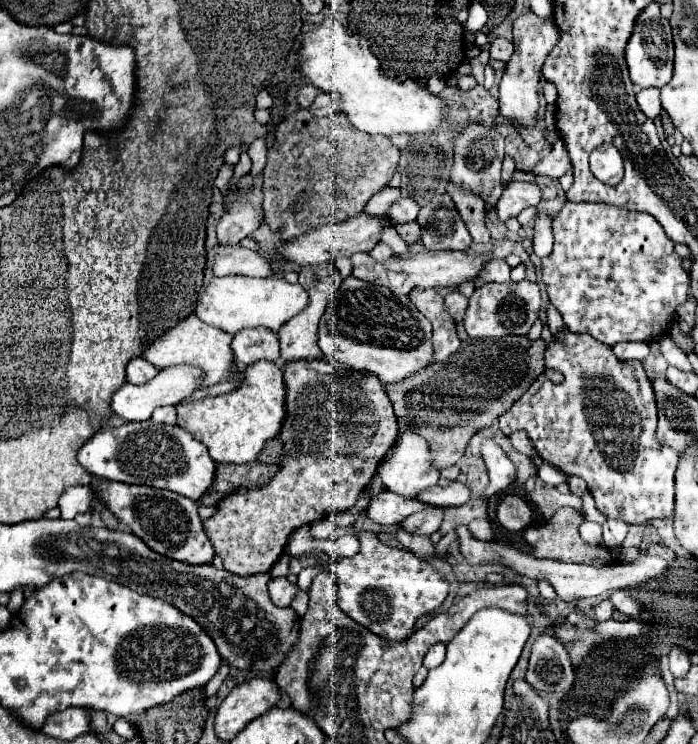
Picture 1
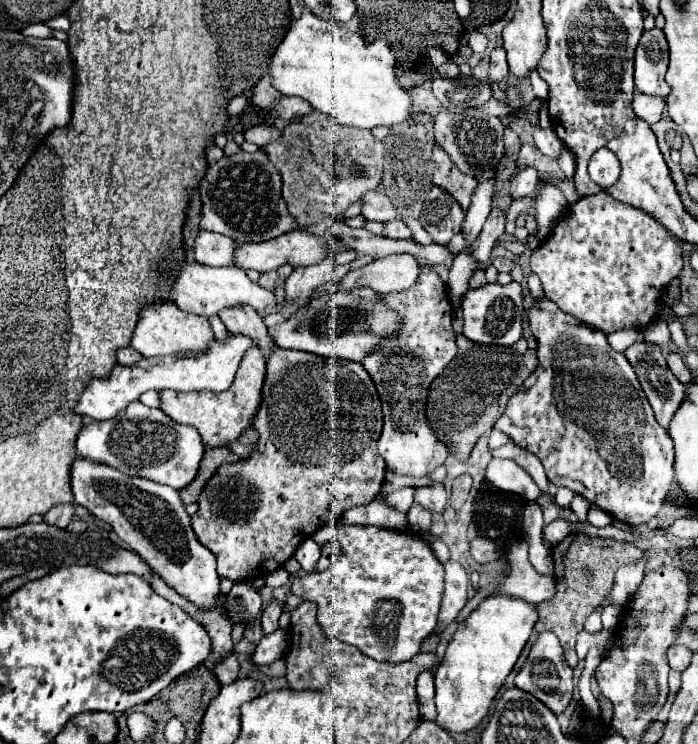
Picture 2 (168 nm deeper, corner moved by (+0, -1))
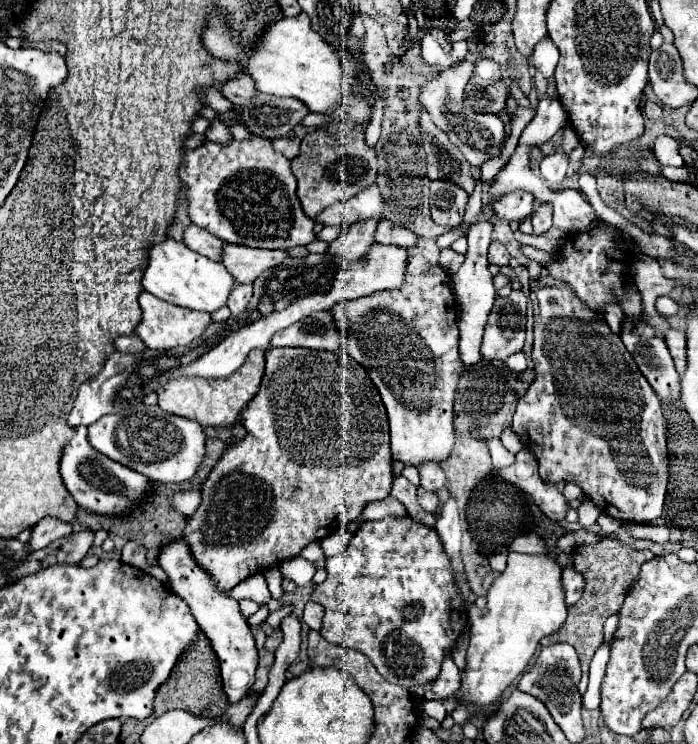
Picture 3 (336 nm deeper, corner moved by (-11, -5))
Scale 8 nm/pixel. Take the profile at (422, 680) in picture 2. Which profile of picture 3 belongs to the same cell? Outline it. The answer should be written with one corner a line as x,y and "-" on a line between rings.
424,700
422,704
424,704
424,714
426,714
426,716
436,718
438,722
444,720
444,716
446,716
446,708
444,708
444,704
442,704
440,700

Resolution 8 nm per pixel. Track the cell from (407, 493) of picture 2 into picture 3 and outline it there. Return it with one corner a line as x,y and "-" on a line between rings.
388,496
380,502
372,502
372,506
364,508
362,520
380,520
380,518
410,518
406,506
396,498

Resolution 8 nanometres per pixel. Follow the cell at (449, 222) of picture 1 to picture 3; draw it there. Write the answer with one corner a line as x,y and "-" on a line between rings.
430,182
432,220
442,226
458,226
464,218
468,194
452,182

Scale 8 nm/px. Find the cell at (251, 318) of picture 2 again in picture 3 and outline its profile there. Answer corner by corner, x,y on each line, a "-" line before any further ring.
244,284
236,286
232,290
230,298
228,298
228,308
230,308
232,316
244,312
246,306
248,306
248,302
250,302
250,298
252,298
252,284
248,284
248,286
244,286

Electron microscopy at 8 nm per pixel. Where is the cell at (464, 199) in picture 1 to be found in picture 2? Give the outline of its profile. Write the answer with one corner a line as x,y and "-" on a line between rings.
439,144
433,146
433,162
435,162
433,184
447,190
453,198
457,198
461,208
467,210
471,194
477,186
477,180
469,174
463,174
461,170
457,170
457,166
451,162
451,158
445,154
445,150

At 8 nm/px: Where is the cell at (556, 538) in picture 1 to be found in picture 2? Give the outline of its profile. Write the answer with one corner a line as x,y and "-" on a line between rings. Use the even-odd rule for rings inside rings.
571,532
555,550
553,550
553,562
555,562
555,576
557,576
557,594
549,602
541,602
539,608
539,622
535,624
535,630
551,630
565,650
565,660
571,668
577,668
577,654
575,654
575,642
579,632
583,630
583,624
591,612
599,606
599,602
609,594
613,586
615,570
623,564
637,562
643,550
639,550
635,544
629,542
617,542
611,538
601,536
587,536
579,532
-
585,570
591,570
591,578
585,578

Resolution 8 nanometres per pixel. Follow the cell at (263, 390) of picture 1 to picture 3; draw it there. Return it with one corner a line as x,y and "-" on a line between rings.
252,350
244,362
244,366
232,374
226,380
204,380
204,378
176,378
156,390
158,394
158,406
168,412
176,414
188,420
196,420
202,426
212,428
230,428
236,422
240,422
240,414
244,406
256,396
256,390
260,388
264,376
264,352

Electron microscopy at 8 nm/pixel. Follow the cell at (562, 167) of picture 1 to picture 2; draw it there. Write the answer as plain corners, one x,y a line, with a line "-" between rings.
535,168
521,170
509,182
509,196
511,196
511,200
517,200
517,198
533,194
535,188
537,188
537,184
539,184
539,172

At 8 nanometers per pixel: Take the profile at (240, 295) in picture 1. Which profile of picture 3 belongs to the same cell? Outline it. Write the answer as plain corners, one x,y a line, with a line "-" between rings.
168,238
162,244
156,244
150,250
150,262
144,272
144,290
154,294
160,300
166,300
170,304
190,308
190,310
202,310
202,312
216,312
218,308
226,306
228,294
238,282
224,270
222,262
212,262
202,254
192,252
182,242
176,242

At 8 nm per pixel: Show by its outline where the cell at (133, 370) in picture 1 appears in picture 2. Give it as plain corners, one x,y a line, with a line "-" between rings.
125,346
125,348
117,350
117,362
121,362
121,364
133,364
139,360
141,360
141,354
137,350
133,350
133,346

